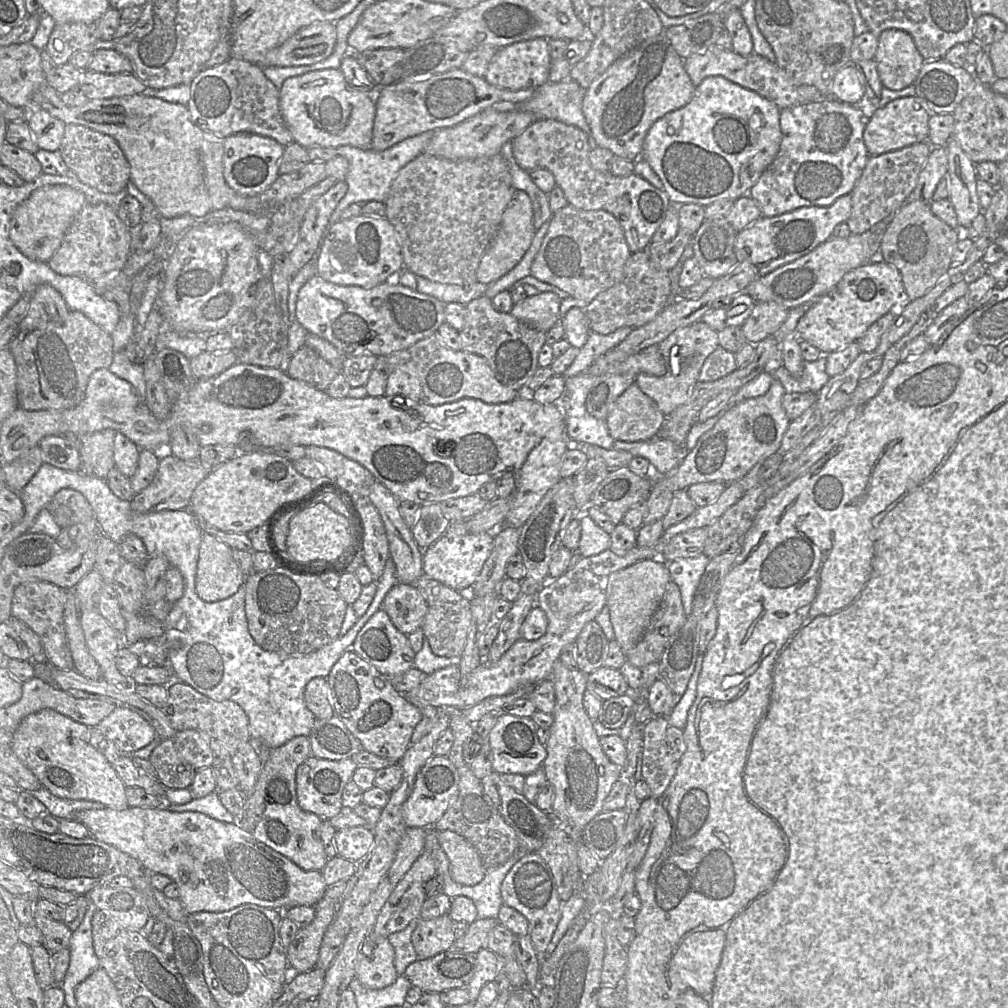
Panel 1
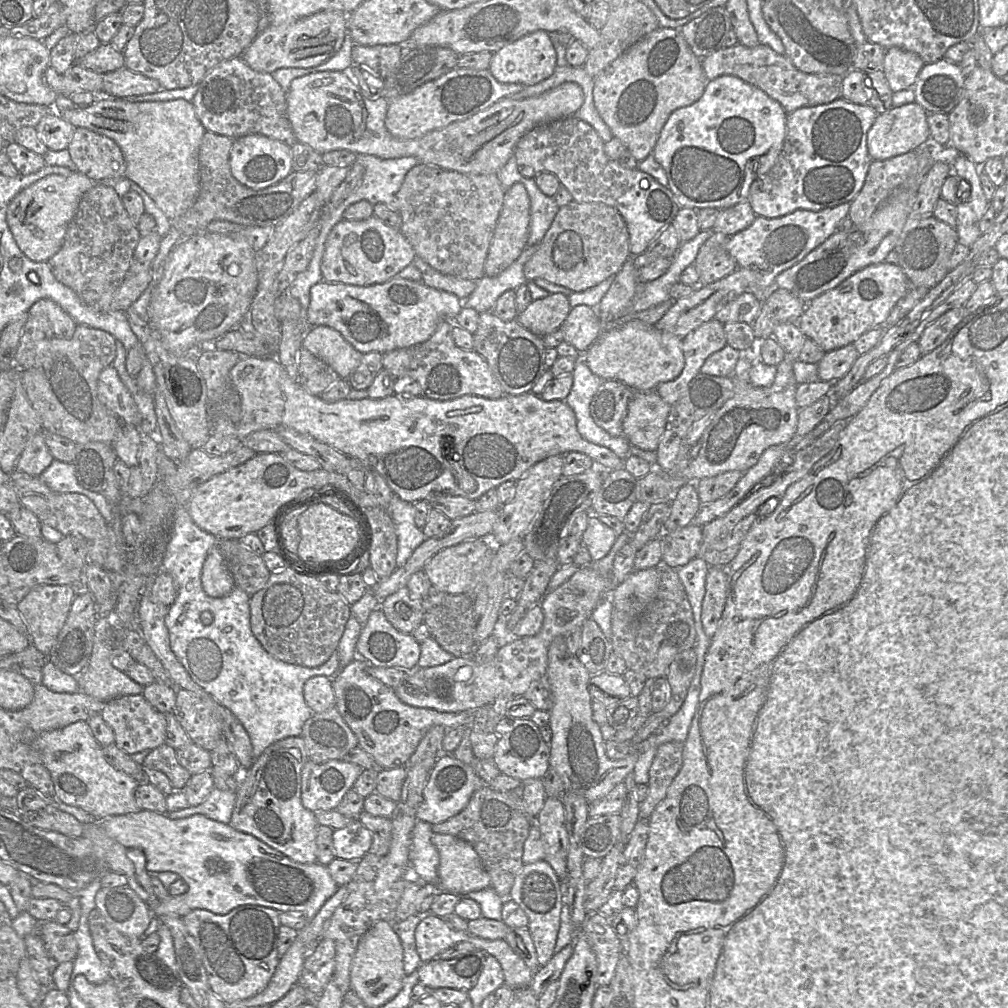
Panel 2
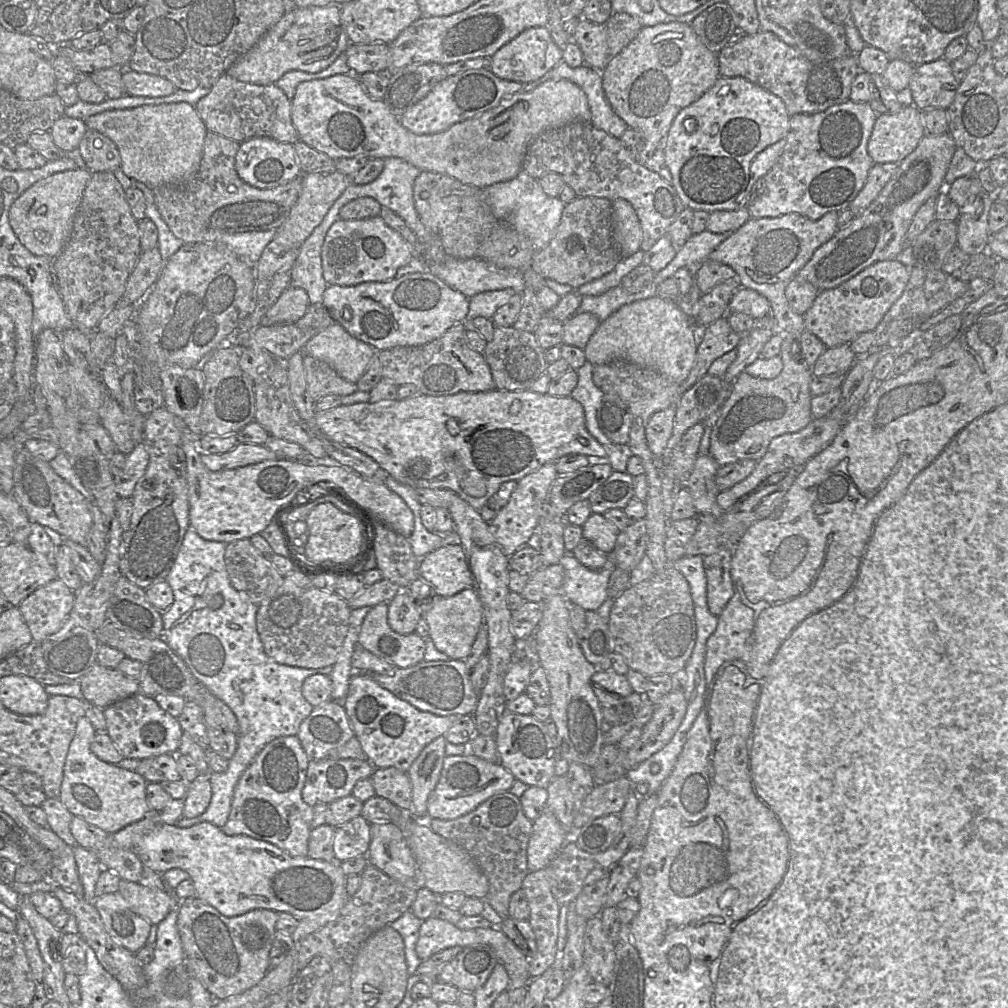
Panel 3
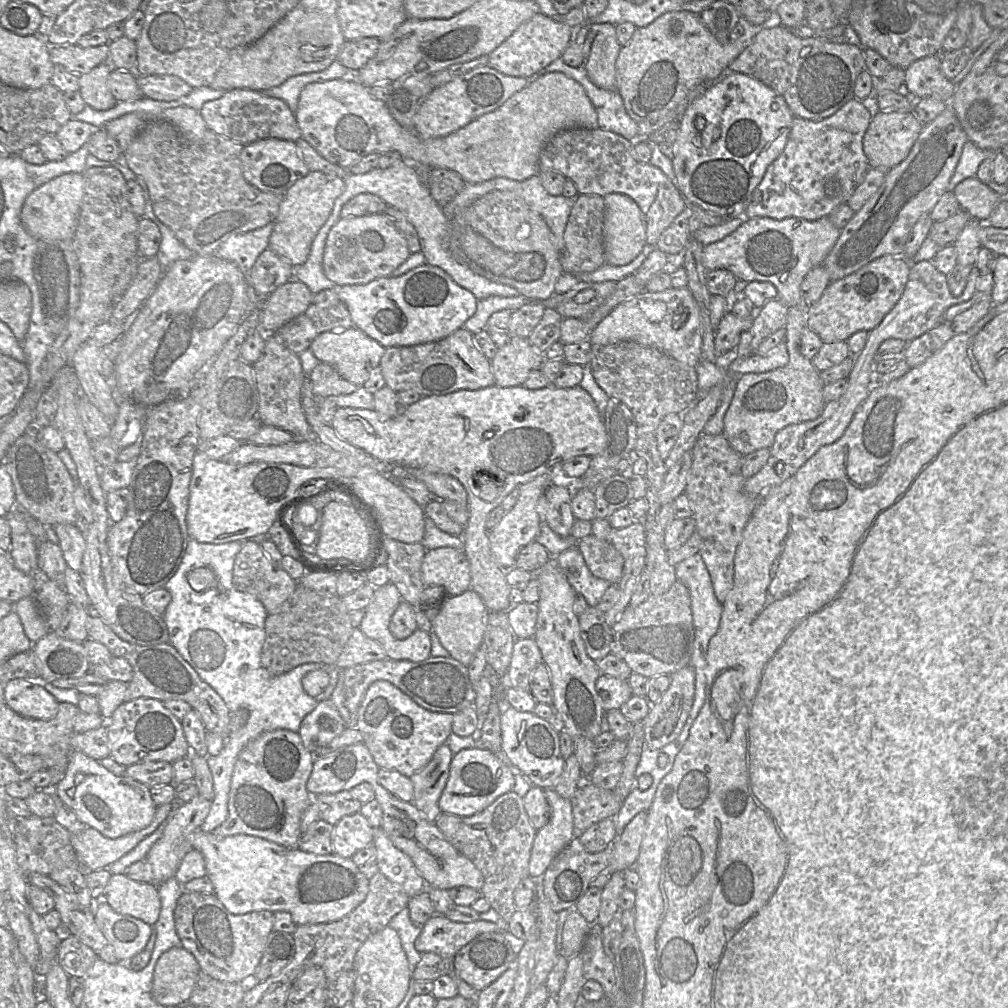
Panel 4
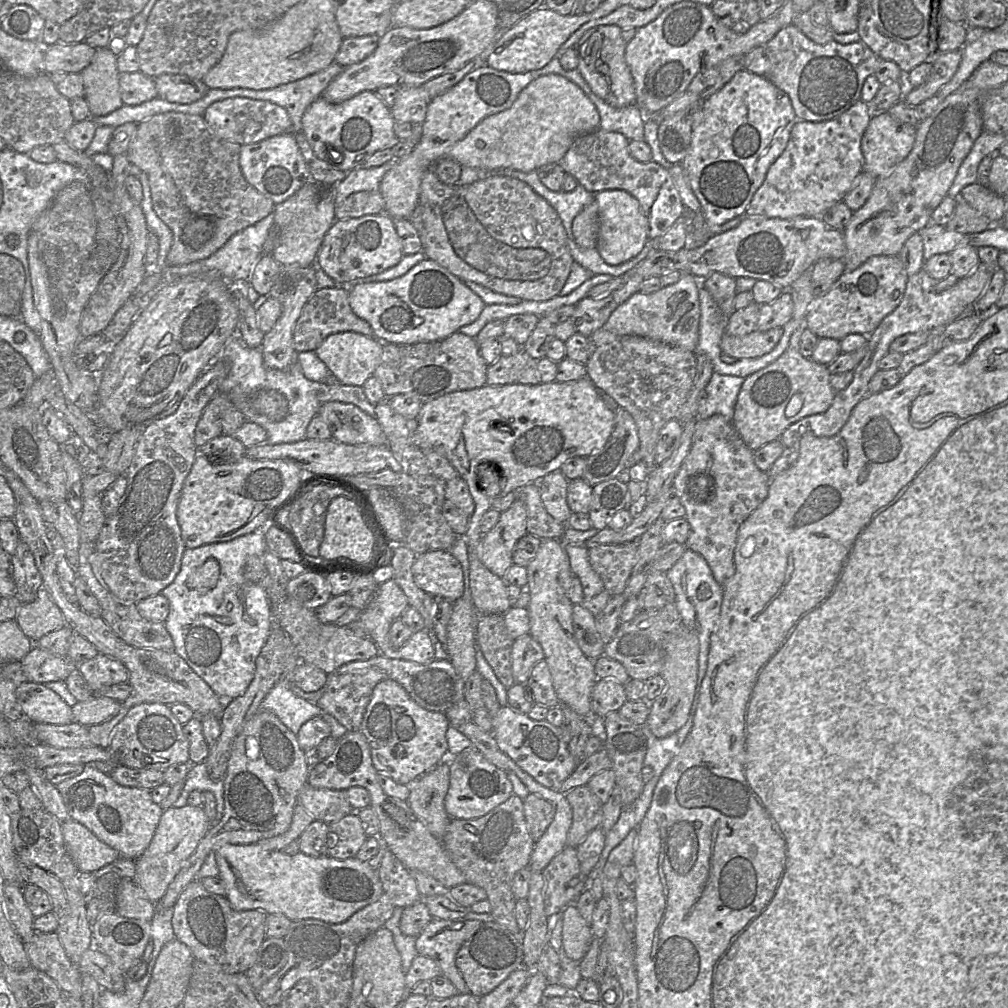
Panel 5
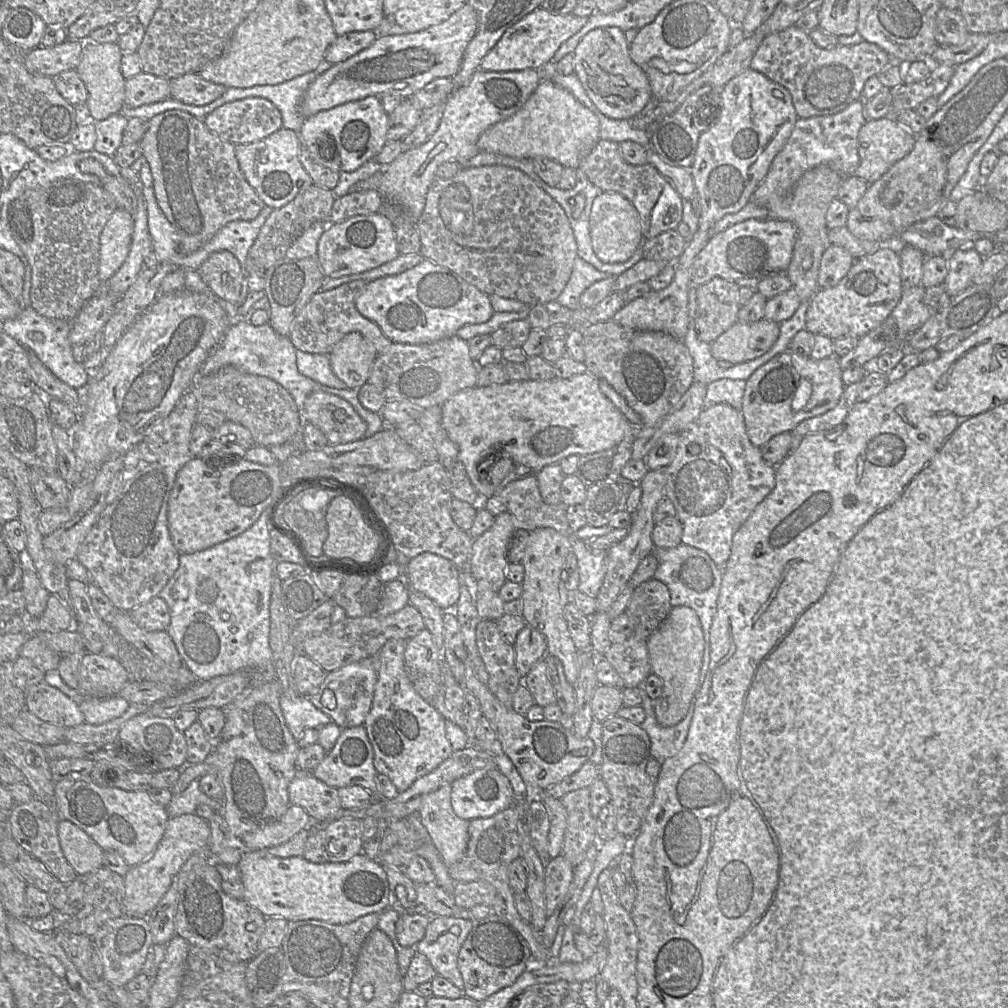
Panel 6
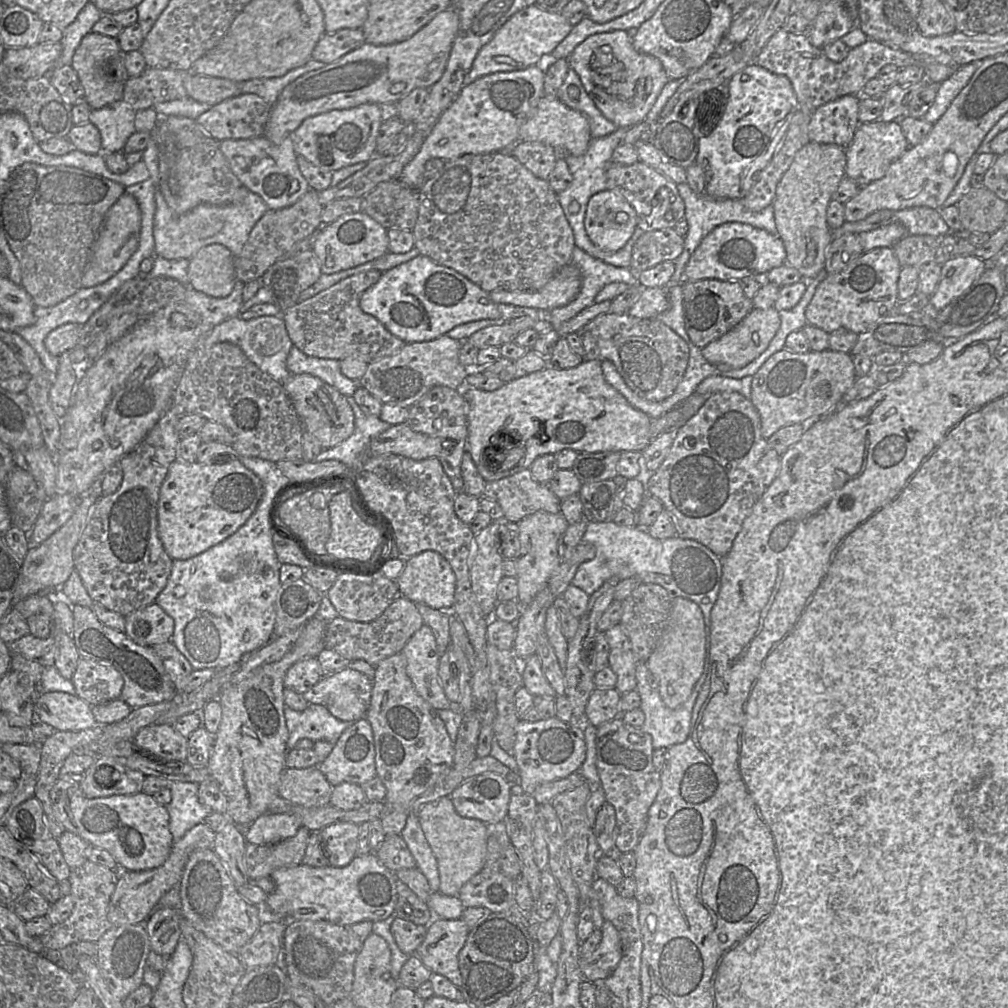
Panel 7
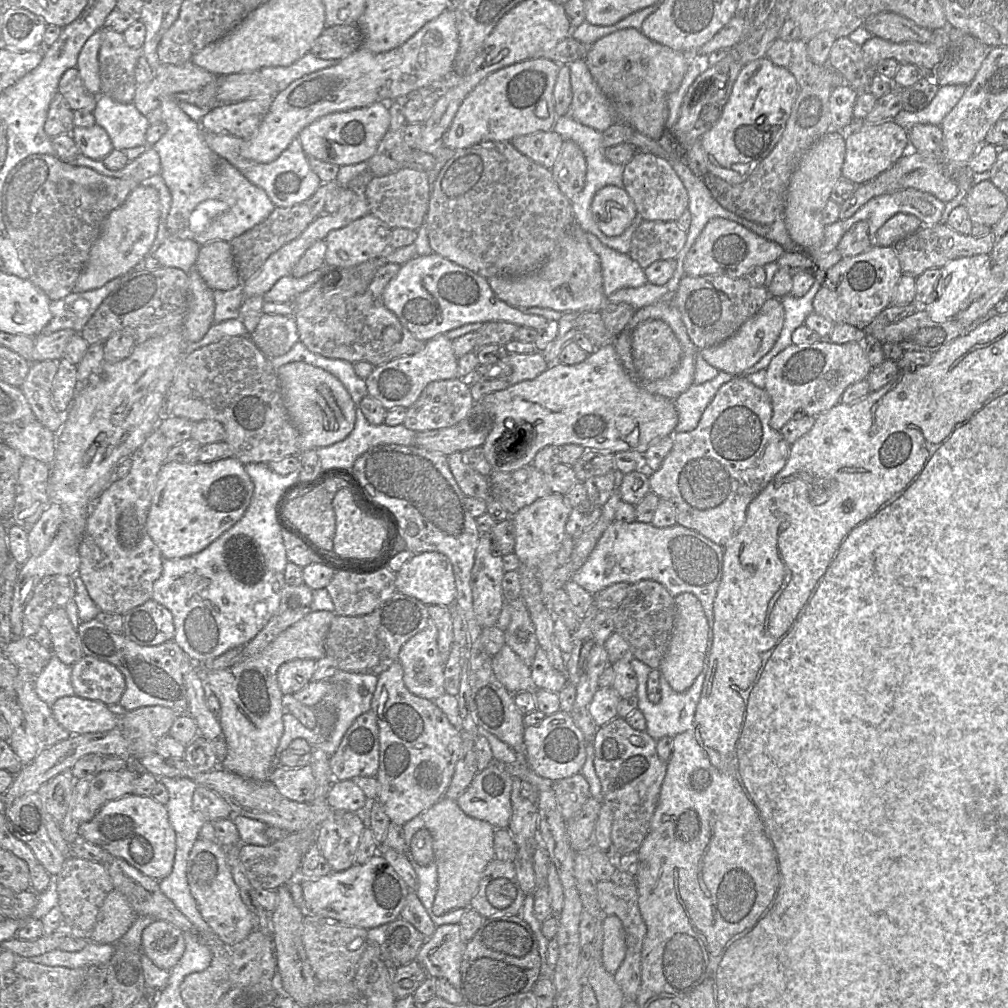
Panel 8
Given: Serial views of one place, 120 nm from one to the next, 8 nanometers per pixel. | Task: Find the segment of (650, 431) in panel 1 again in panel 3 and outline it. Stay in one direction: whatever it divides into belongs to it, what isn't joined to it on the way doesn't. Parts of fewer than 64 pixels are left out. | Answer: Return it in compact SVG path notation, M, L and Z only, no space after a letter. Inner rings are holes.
M667 408L651 415L645 429L649 449L662 457L673 431L675 408Z

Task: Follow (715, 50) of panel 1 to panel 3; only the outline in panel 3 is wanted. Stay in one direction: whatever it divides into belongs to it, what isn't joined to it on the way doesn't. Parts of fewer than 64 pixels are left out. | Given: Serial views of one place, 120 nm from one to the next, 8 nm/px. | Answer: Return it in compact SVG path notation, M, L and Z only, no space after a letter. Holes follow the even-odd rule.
M766 31L746 35L736 44L727 45L717 57L720 77L743 77L762 87L783 100L790 116L815 114L846 102L852 82L860 72L853 53L838 59L813 62L797 48Z

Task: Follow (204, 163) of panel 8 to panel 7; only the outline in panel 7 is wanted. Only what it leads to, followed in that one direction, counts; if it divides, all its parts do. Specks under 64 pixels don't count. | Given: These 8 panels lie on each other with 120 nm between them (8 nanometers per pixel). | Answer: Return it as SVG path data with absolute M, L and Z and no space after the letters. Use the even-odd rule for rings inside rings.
M156 126L150 131L151 138L143 151L142 157L153 180L155 190L156 210L153 222L154 257L166 259L191 259L201 248L218 243L226 246L238 256L256 222L269 210L264 200L253 192L248 192L238 204L214 205L202 203L183 213L175 213L166 203L158 188L158 146L156 143Z

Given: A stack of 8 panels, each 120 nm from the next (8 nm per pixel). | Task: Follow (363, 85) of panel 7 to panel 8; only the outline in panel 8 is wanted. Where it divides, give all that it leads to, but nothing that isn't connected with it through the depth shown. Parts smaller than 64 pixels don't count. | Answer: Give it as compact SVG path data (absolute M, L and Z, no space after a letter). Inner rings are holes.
M448 9L394 49L373 53L360 47L334 66L307 74L279 90L256 133L244 139L240 153L248 160L270 163L303 128L322 116L367 107L376 102L404 100L419 89L438 85L453 70L458 49L455 17Z

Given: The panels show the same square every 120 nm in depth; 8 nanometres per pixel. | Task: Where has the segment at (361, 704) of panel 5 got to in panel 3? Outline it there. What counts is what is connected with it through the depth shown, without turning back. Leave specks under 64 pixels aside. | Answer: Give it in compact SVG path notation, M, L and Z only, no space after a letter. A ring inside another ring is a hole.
M422 660L408 668L397 668L393 674L371 673L370 675L399 699L410 703L420 711L439 716L473 715L479 701L479 694L472 685L470 670L464 660Z

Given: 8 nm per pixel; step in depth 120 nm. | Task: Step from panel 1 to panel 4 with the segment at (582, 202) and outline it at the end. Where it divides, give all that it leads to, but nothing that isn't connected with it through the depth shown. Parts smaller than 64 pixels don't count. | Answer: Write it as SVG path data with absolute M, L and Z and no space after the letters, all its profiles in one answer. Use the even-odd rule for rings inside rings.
M570 128L555 134L542 150L539 157L539 171L554 170L560 172L566 179L574 182L578 194L600 195L620 193L632 198L639 206L645 221L646 243L655 246L662 232L673 222L688 203L682 193L658 167L650 163L639 162L634 154L634 143L621 135L600 128Z

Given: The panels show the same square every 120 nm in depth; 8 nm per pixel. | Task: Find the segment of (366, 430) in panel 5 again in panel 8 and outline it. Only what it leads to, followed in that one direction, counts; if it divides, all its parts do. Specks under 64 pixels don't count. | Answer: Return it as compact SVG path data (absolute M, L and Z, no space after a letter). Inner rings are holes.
M297 361L276 370L284 406L298 430L298 453L344 440L356 421L355 403L341 381L328 371Z

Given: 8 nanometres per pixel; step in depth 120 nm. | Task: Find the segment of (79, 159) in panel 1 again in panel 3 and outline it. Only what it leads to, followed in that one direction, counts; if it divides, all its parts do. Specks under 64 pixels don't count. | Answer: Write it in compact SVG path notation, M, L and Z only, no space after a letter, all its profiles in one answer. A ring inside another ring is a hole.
M88 129L77 148L91 172L115 171L121 168L121 157L115 143L98 132Z

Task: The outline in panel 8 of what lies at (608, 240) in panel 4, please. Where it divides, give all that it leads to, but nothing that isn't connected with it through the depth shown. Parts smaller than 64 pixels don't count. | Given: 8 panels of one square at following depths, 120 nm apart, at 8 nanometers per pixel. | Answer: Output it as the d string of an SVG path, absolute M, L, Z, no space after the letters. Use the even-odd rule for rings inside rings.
M606 186L597 191L590 211L597 227L608 237L621 235L637 215L627 192L616 186Z

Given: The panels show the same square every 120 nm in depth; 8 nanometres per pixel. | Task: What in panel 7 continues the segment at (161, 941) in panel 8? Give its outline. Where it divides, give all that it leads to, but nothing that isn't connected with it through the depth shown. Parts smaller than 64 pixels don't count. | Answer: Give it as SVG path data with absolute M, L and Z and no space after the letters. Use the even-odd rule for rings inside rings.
M158 908L146 919L145 926L151 949L157 954L171 956L181 938L181 915L173 908Z

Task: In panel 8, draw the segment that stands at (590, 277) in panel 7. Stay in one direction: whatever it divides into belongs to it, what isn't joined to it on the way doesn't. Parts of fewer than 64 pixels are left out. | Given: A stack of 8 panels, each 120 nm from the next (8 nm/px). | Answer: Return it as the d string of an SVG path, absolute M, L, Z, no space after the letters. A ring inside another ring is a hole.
M586 232L592 250L601 264L604 294L608 297L622 288L640 287L647 283L644 269L628 254L605 246L595 235Z

